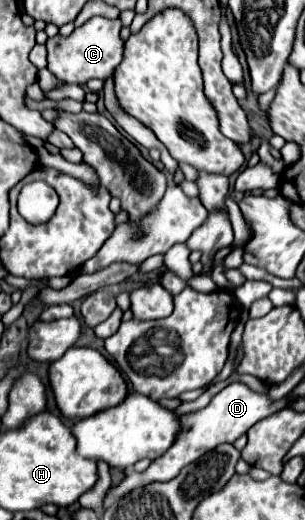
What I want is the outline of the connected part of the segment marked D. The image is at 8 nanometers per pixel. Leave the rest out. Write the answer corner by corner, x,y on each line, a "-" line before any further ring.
237,381
229,383
225,389
221,389
211,399
211,403
205,409
201,409
197,413
183,415
183,435
179,435
175,445
163,457
155,459
145,473
135,473
135,471
129,473
123,479
123,483
119,483
121,495
133,491
135,487
153,483
153,481
169,481
169,479
173,479
183,467
187,467
189,463
193,463
199,457
203,457
205,451
215,449
219,443
235,443
243,433
249,431
251,425
255,425
259,419
265,419
267,415
271,415
273,411
283,409
283,407
285,407
285,399
281,399
277,403
271,403
269,395
255,393
245,383
237,383

